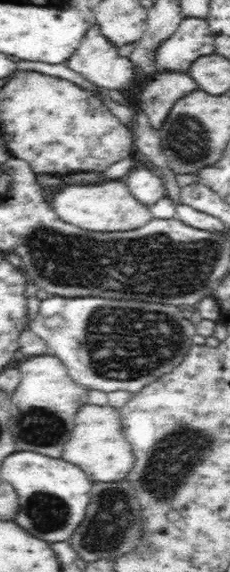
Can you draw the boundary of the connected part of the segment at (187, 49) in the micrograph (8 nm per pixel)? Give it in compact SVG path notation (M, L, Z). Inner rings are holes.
M184 17L172 35L156 47L156 71L188 73L190 64L199 57L214 53L213 33L207 20Z

